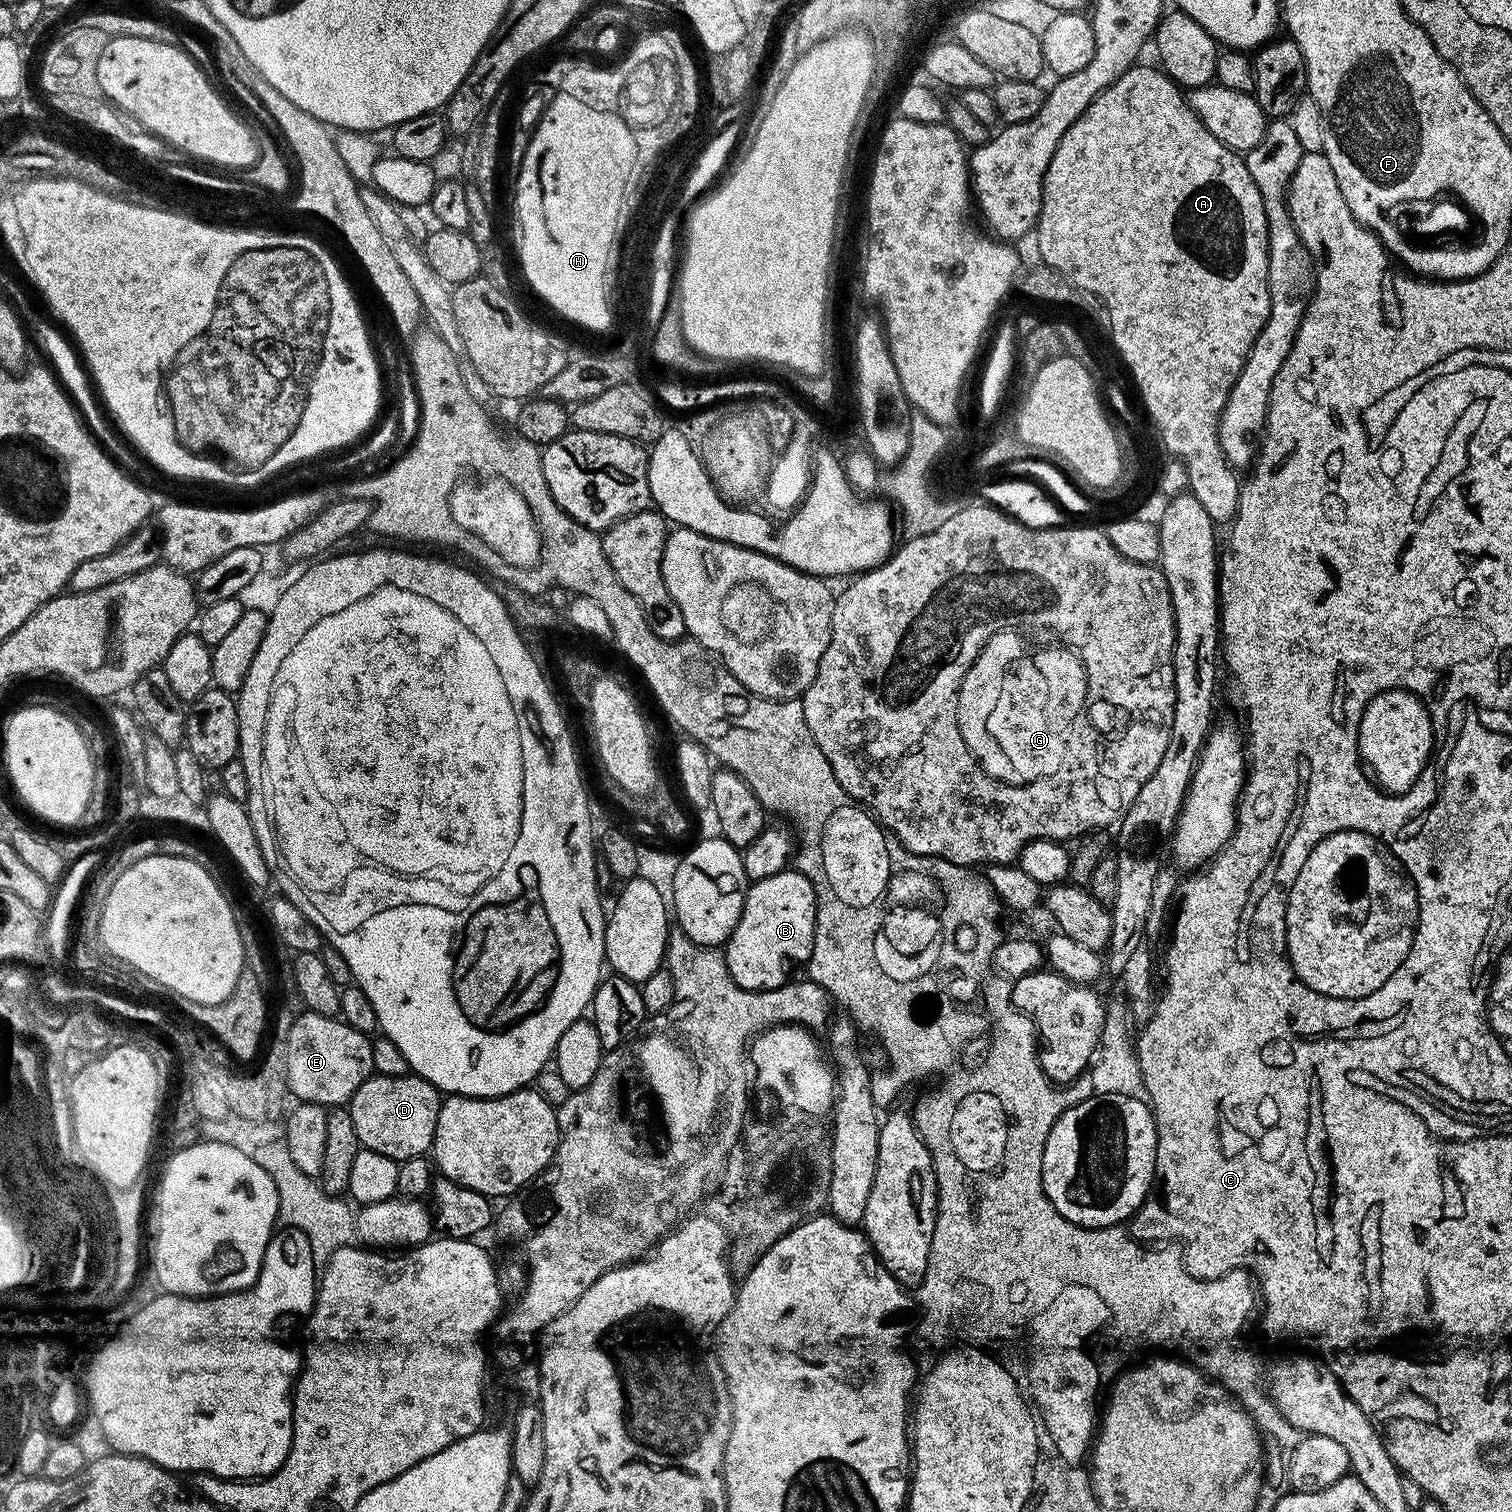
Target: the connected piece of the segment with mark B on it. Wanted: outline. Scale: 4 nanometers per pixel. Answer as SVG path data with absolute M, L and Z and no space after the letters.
M785 870L770 878L751 881L748 892L744 896L744 905L742 914L738 918L738 926L734 926L727 944L722 948L726 966L730 970L730 978L734 978L734 982L738 986L751 992L774 990L789 983L788 963L793 960L794 963L803 965L814 950L815 918L814 886L811 885L810 879L804 877L797 870Z

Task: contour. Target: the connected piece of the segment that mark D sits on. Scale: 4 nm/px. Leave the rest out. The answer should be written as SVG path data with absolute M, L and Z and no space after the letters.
M373 1074L366 1082L362 1082L362 1086L358 1086L358 1090L347 1105L347 1110L350 1118L354 1118L354 1130L363 1147L374 1150L378 1154L386 1154L386 1158L391 1160L403 1162L423 1157L431 1149L441 1103L440 1089L435 1088L428 1080L423 1080L421 1076L415 1074L406 1076Z

